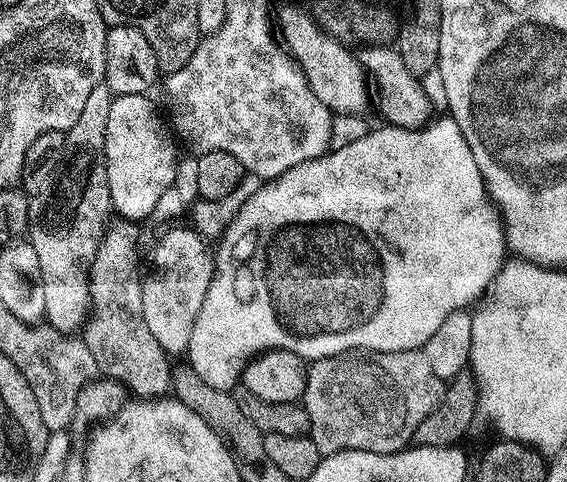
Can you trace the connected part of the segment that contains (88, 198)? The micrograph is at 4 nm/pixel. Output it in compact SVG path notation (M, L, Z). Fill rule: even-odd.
M103 83L90 91L74 127L64 134L64 161L53 179L53 186L46 195L33 197L30 201L26 237L34 247L34 255L38 255L42 291L46 291L44 316L47 324L60 335L75 334L72 333L75 329L76 332L83 330L92 312L92 265L114 217L104 162L106 123L110 120L113 96L110 87Z

